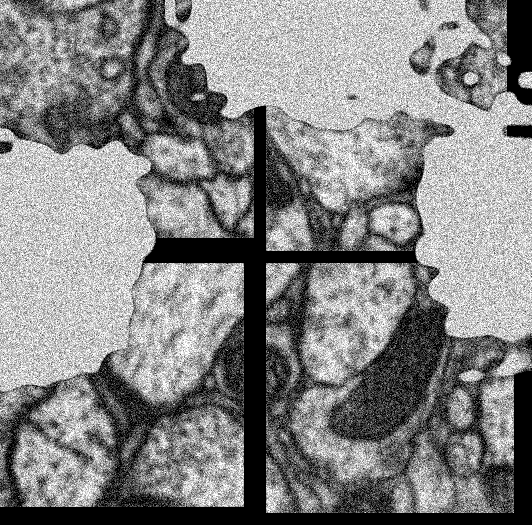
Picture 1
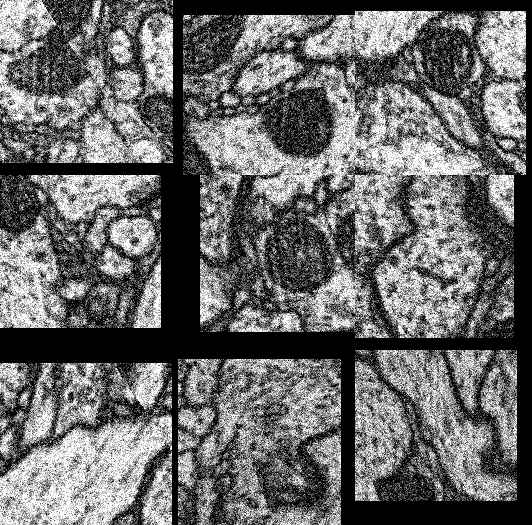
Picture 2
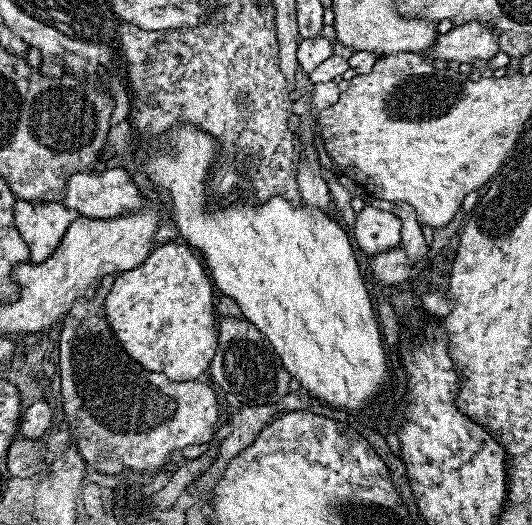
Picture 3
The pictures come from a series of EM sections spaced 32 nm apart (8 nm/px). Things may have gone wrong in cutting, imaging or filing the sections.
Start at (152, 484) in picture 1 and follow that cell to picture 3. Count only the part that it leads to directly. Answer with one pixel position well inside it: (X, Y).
(314, 502)

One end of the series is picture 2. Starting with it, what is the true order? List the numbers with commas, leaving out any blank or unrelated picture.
2, 3, 1

